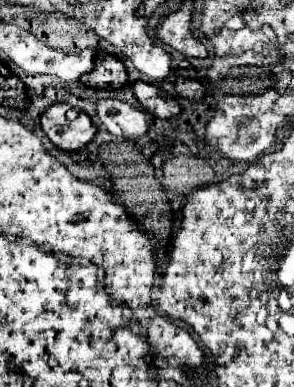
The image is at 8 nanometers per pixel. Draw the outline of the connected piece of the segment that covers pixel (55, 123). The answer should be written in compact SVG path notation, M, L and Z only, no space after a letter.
M51 103L41 113L39 125L51 143L63 151L75 151L79 145L87 145L95 135L91 117L77 109L71 109L69 115L67 103Z

